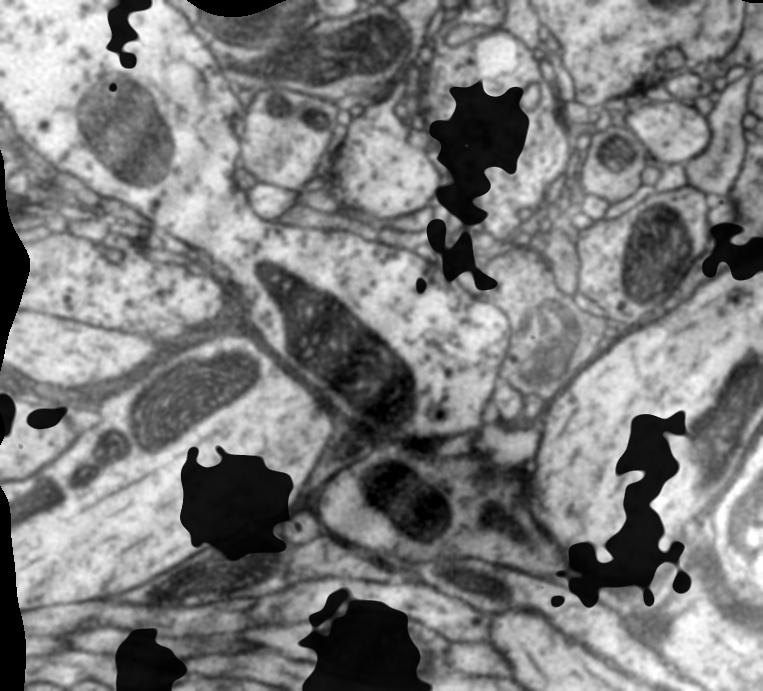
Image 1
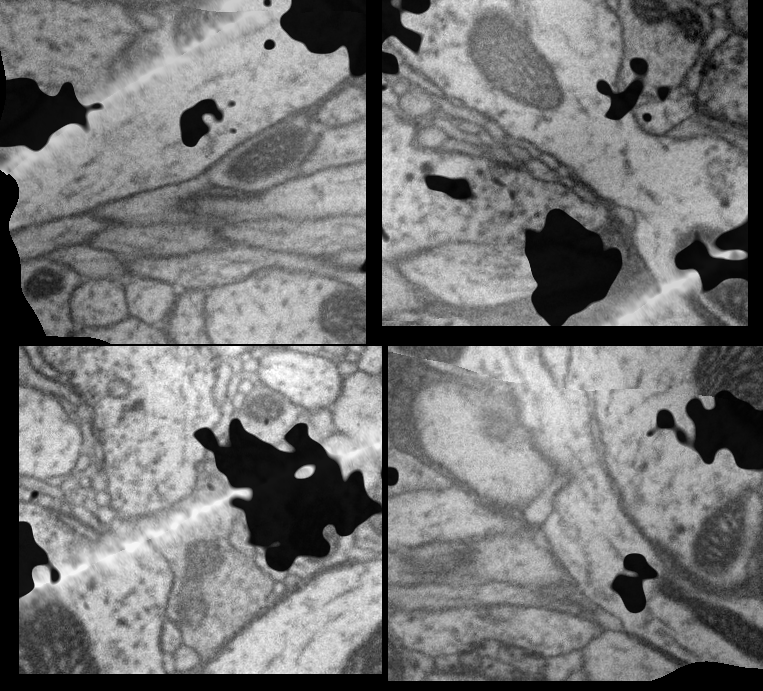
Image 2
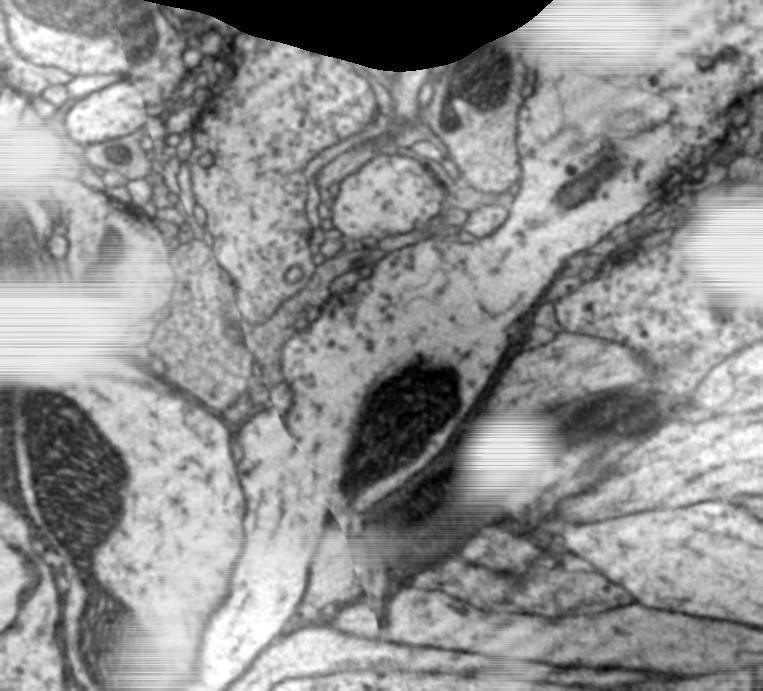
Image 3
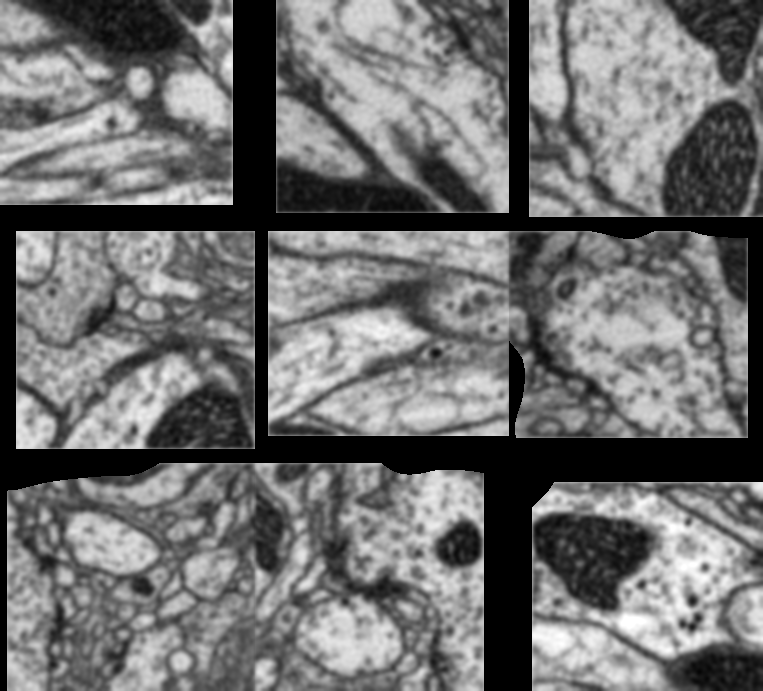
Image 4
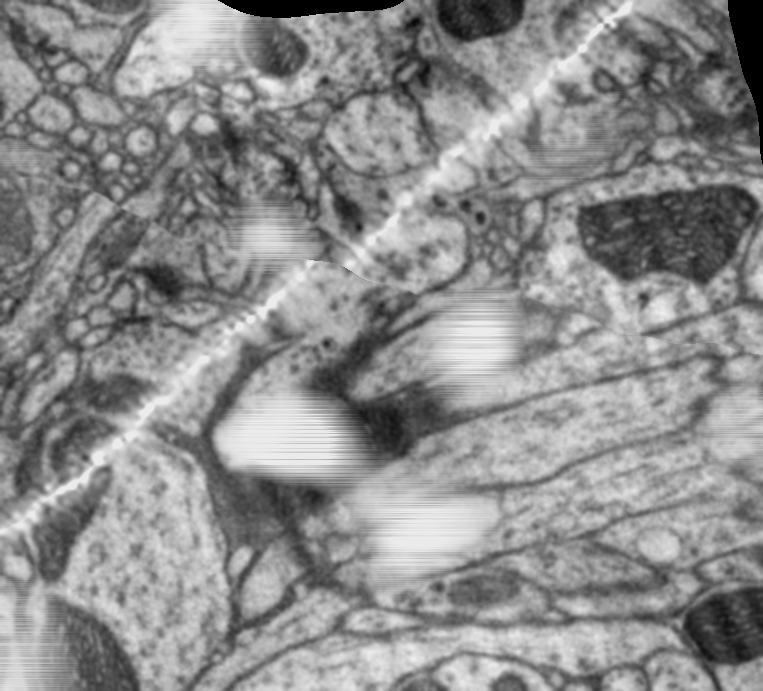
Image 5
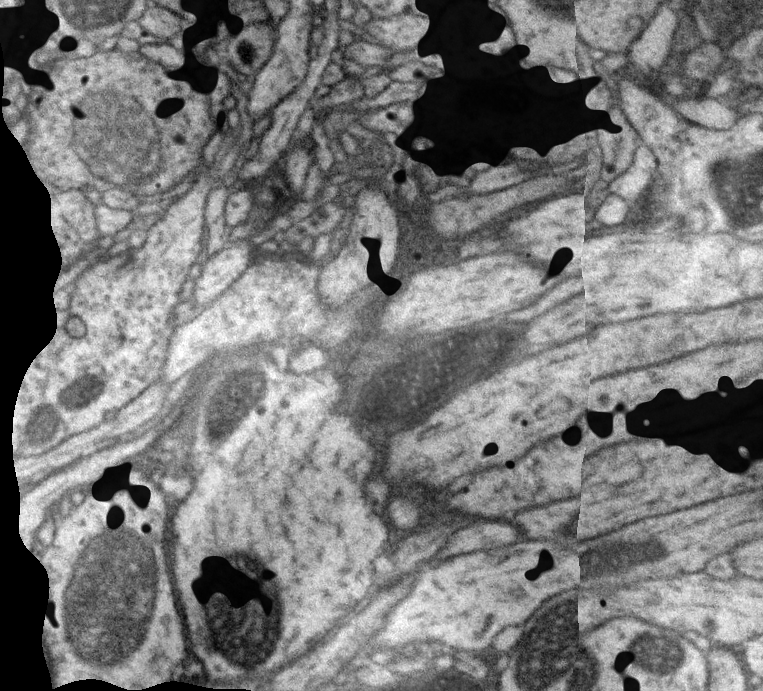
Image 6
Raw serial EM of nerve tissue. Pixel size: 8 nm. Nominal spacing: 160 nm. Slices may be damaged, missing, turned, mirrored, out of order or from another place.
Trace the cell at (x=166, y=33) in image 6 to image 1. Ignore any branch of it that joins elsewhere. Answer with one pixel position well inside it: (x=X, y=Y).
(x=718, y=167)

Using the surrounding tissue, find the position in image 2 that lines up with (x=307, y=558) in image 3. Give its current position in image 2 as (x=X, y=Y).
(x=528, y=483)

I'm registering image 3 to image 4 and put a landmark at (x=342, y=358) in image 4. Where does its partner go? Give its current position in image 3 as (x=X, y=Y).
(x=742, y=599)

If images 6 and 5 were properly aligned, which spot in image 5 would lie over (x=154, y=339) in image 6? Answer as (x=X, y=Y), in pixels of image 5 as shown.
(x=21, y=420)

